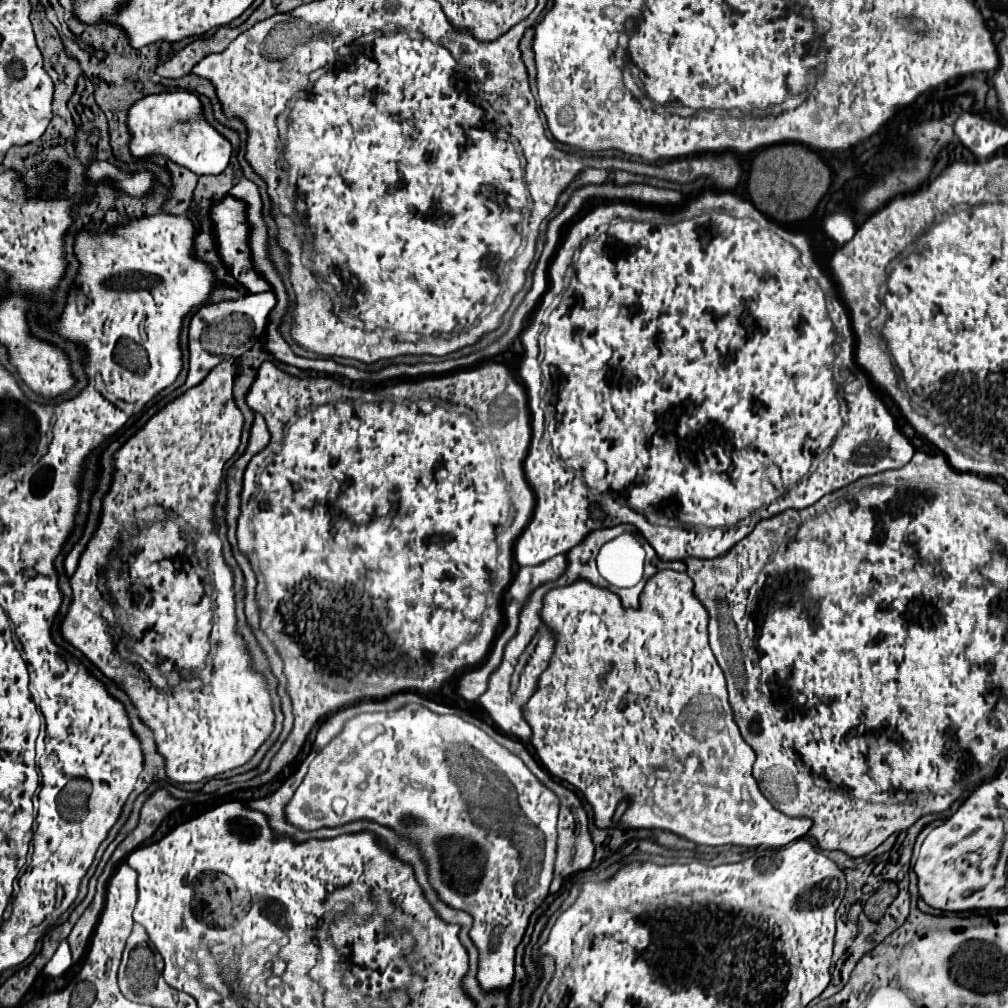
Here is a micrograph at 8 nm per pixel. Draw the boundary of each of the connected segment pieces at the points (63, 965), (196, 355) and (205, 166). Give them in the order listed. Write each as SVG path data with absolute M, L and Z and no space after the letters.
M66 941L60 943L60 947L56 949L54 957L48 961L48 965L44 967L44 975L46 977L60 977L64 975L72 965L72 957L70 957L70 947Z
M246 295L232 301L208 303L200 307L196 313L192 313L188 327L188 351L190 351L188 377L182 389L186 391L194 387L204 377L204 373L212 371L212 367L216 367L220 361L228 357L240 357L244 349L250 351L254 345L258 345L260 339L264 337L266 319L274 303L276 303L274 295Z
M174 91L148 95L128 109L130 155L136 159L164 157L196 175L218 175L228 167L230 143L202 117L202 105L194 93Z

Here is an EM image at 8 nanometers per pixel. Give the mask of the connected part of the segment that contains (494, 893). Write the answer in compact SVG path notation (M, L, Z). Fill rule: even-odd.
M408 701L406 705L402 705L396 711L388 711L388 713L360 713L352 719L348 719L344 723L344 729L340 731L340 735L336 735L336 739L332 739L324 749L316 750L306 757L302 763L310 763L308 773L302 781L302 785L296 789L292 801L286 805L284 815L286 821L302 831L316 831L322 827L340 827L352 821L360 821L360 819L368 819L374 821L378 825L390 827L392 831L396 831L396 835L404 835L410 843L414 843L422 855L422 861L426 863L428 869L428 879L432 889L436 891L436 895L440 897L440 901L444 901L448 907L456 909L456 911L466 911L468 915L472 915L472 929L470 929L470 939L474 941L476 949L478 949L478 985L484 993L492 993L492 991L502 991L506 989L512 979L514 979L514 953L516 947L520 945L524 931L528 927L530 915L540 907L540 903L548 897L548 889L554 877L554 859L556 859L556 821L558 821L558 811L560 811L560 801L558 797L544 787L530 771L528 767L522 763L520 757L516 757L514 753L510 753L506 747L502 747L500 743L496 743L492 727L472 713L462 710L457 706L446 706L442 703L435 702L438 705L438 711L432 711L430 707L418 703L418 701ZM336 797L342 797L346 801L346 809L342 815L338 815L332 807L332 801Z

